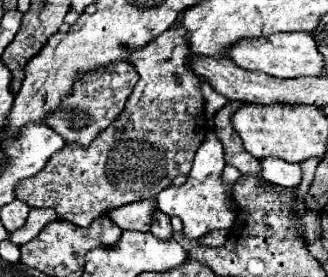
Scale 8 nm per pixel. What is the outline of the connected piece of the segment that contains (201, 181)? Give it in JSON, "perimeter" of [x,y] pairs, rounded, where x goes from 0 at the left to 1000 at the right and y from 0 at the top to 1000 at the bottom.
{"perimeter":[[[652,473],[628,480],[628,502],[616,509],[610,538],[598,545],[585,617],[555,675],[518,668],[482,704],[482,755],[506,776],[537,776],[561,805],[561,841],[573,863],[604,863],[634,834],[652,827],[695,827],[713,805],[713,762],[695,726],[695,682],[677,661],[677,610],[683,610],[683,545],[671,538],[671,502],[659,495]]]}

